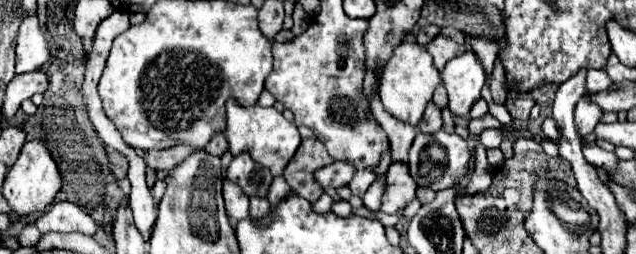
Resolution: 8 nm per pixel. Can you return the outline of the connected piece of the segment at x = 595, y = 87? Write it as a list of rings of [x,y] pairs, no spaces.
[[[589,69],[589,73],[587,73],[587,91],[597,93],[597,91],[603,91],[605,87],[609,87],[609,85],[611,85],[611,79],[609,79],[609,75],[605,75],[603,69]]]

